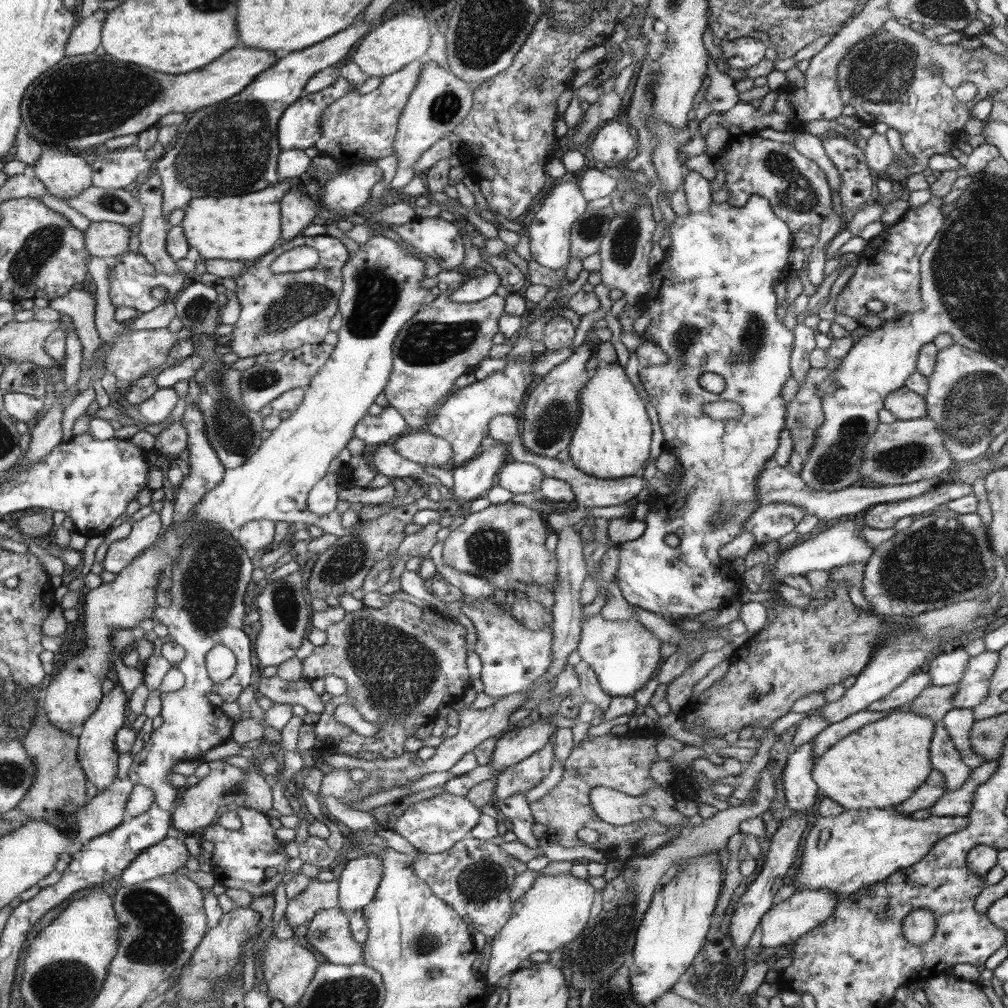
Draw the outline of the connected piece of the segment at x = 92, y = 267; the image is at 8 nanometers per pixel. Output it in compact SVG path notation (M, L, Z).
M88 255L86 257L86 266L88 274L92 280L91 288L96 300L95 306L95 327L99 332L102 342L110 344L110 352L104 356L104 366L108 372L116 377L116 380L126 380L132 386L136 379L144 376L148 370L164 364L167 360L170 350L175 342L184 340L192 334L192 329L184 328L179 332L171 332L168 328L158 330L130 330L127 322L119 322L115 319L115 309L109 295L110 282L109 272L111 259L101 259L97 256Z

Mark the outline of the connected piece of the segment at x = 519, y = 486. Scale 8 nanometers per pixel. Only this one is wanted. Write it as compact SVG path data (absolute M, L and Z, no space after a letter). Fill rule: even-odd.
M508 462L500 470L497 484L511 494L538 494L542 482L545 480L542 470L534 464L524 462Z

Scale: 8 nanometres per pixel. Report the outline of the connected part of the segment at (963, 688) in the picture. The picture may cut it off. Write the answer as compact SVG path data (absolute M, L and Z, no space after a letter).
M984 651L970 657L966 673L956 682L956 693L952 699L953 708L968 708L981 704L988 697L988 683L1000 659L999 652Z

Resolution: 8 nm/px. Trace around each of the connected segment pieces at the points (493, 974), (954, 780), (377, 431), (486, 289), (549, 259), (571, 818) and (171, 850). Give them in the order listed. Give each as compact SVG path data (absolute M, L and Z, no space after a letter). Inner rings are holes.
M537 872L536 881L517 902L512 904L512 913L498 936L490 942L490 958L486 970L486 982L495 985L500 978L519 970L523 960L535 952L553 952L576 941L591 924L590 911L596 889L586 879L571 873L542 875Z
M940 722L936 723L934 728L930 759L933 762L933 768L940 770L944 776L944 784L946 784L944 788L951 791L966 782L972 773L972 768L962 762L962 756L956 750L948 730Z
M388 405L379 415L367 414L356 427L356 438L364 445L391 444L410 431L409 424L400 411Z
M488 272L480 277L471 275L460 288L450 292L450 299L463 303L486 300L486 297L494 294L500 286L500 276L494 272Z
M576 175L571 181L556 184L527 228L526 236L530 239L532 259L546 268L566 269L568 262L570 262L571 227L578 220L578 217L584 214L588 204L580 192L578 182L579 175Z
M609 733L596 737L587 736L579 746L574 746L564 763L563 780L544 797L529 804L536 824L546 827L545 837L564 847L584 846L586 843L578 838L578 830L592 828L598 832L599 838L591 846L613 853L624 840L638 842L646 834L666 833L668 826L650 817L620 826L608 824L598 817L589 801L589 794L595 787L614 789L630 796L640 796L654 785L664 788L650 775L651 766L658 756L656 741L656 737L640 738L627 734L616 736Z
M174 834L160 840L160 842L144 849L133 864L120 876L122 886L137 885L150 879L172 874L180 866L186 866L188 850L184 841L180 842Z

